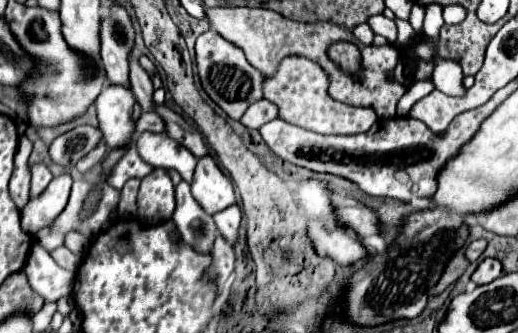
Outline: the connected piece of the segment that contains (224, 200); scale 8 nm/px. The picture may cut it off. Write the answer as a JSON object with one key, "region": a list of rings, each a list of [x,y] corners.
{"region":[[[210,156],[198,158],[192,180],[192,196],[208,214],[216,214],[236,202],[230,178],[222,174]]]}

